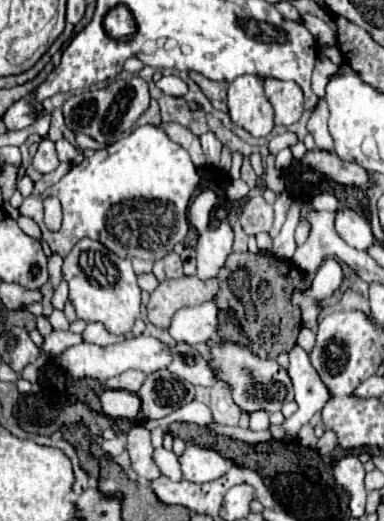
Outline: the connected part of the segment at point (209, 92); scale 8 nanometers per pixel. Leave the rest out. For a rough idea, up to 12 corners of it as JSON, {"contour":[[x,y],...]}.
{"contour":[[189,72],[189,78],[199,84],[201,92],[211,100],[213,108],[223,112],[227,82]]}

